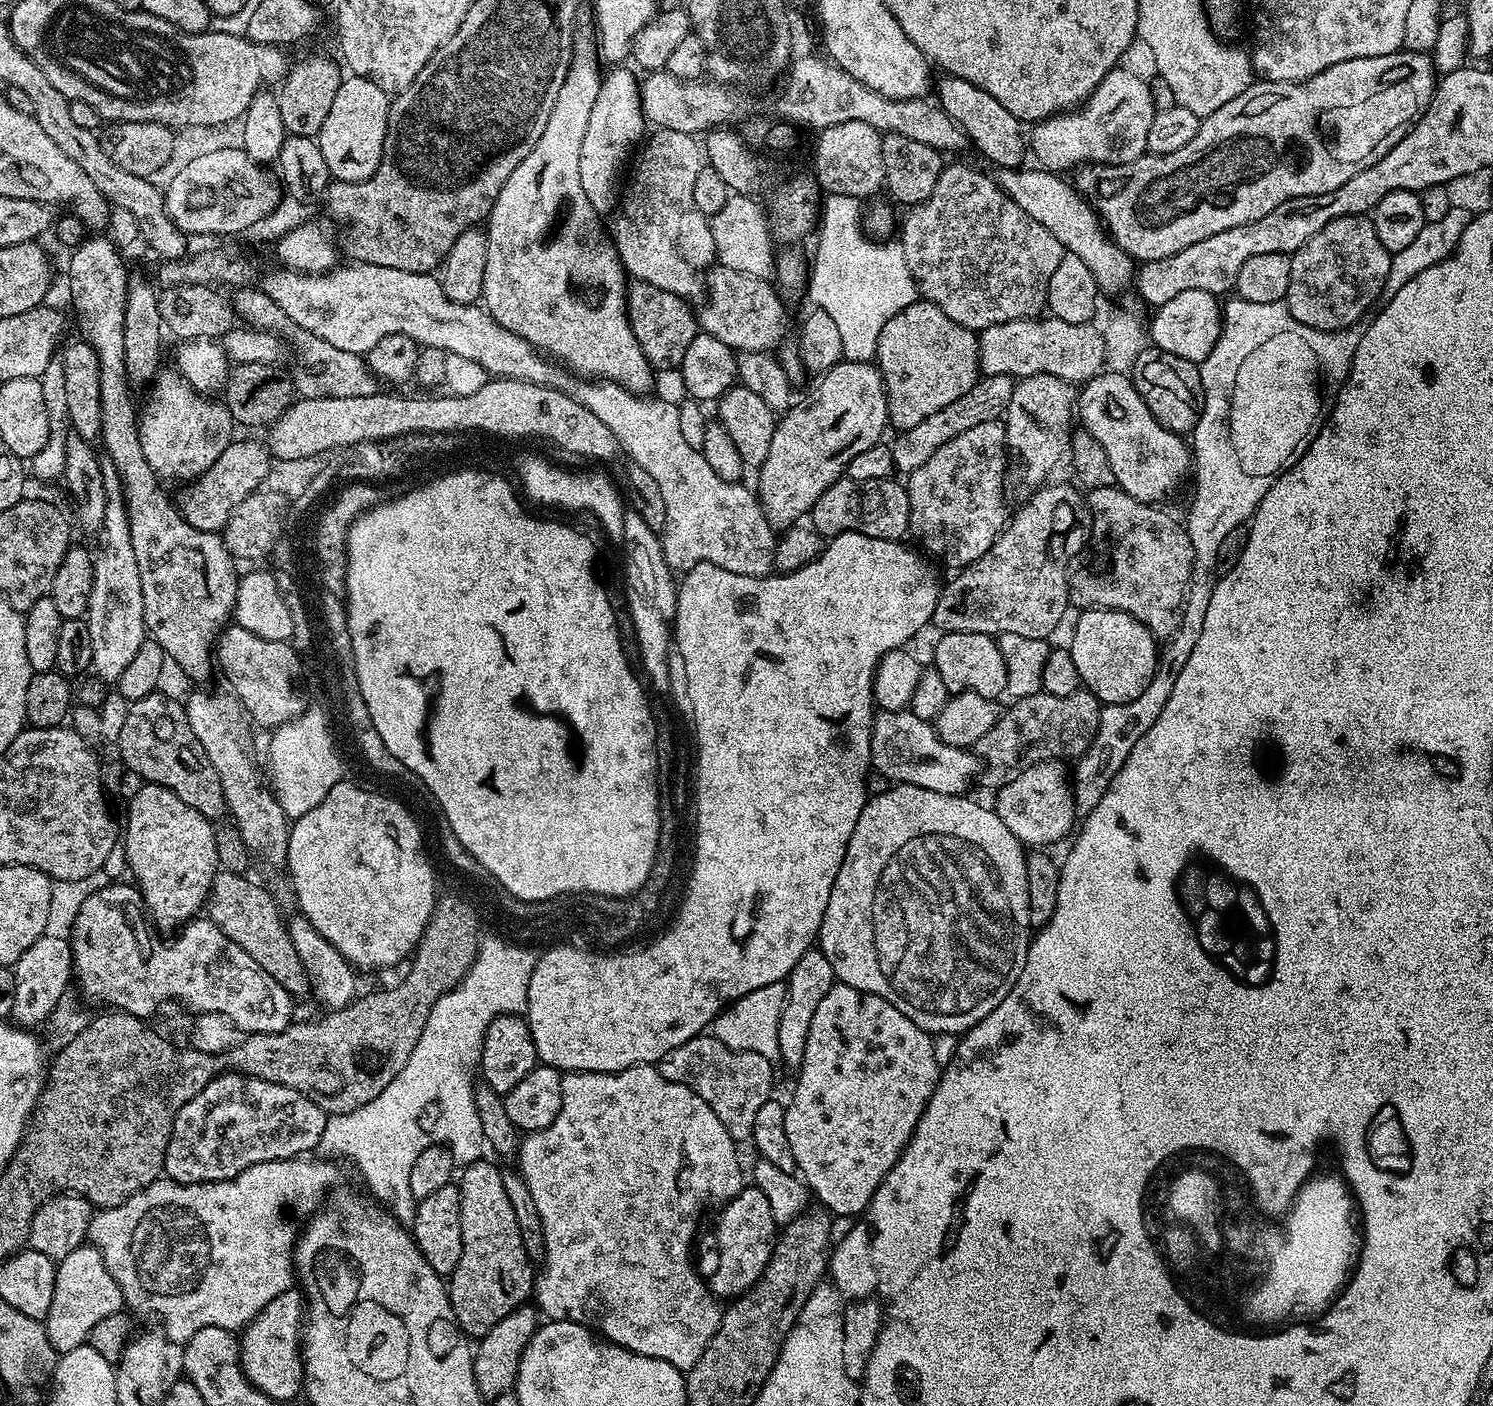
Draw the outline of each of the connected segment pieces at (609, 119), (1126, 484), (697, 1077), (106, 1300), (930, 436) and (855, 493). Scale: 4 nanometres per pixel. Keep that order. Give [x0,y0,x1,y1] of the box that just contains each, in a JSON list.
[[579,66,646,214],[1078,370,1190,506],[658,1034,773,1142],[46,1242,125,1354],[891,375,1015,474],[810,478,910,541]]

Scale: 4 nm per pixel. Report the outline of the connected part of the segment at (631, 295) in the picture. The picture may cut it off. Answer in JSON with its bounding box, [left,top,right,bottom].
[628,280,698,369]

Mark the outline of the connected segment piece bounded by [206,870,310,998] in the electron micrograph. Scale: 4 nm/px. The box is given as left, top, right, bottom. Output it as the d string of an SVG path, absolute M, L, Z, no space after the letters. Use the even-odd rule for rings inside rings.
M217 871L212 889L208 891L207 919L214 921L222 930L222 934L230 938L230 942L238 942L238 946L242 946L242 950L246 950L246 954L250 954L250 958L254 958L254 962L258 962L258 966L262 966L262 970L266 970L266 974L274 978L274 982L281 984L289 996L308 996L308 975L295 952L285 917L280 917L275 898L262 885L248 879L247 875Z

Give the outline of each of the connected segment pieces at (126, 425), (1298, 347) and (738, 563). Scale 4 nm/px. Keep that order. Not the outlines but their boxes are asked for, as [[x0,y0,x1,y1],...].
[[68,234,238,680],[1071,298,1361,818],[570,378,778,576]]

